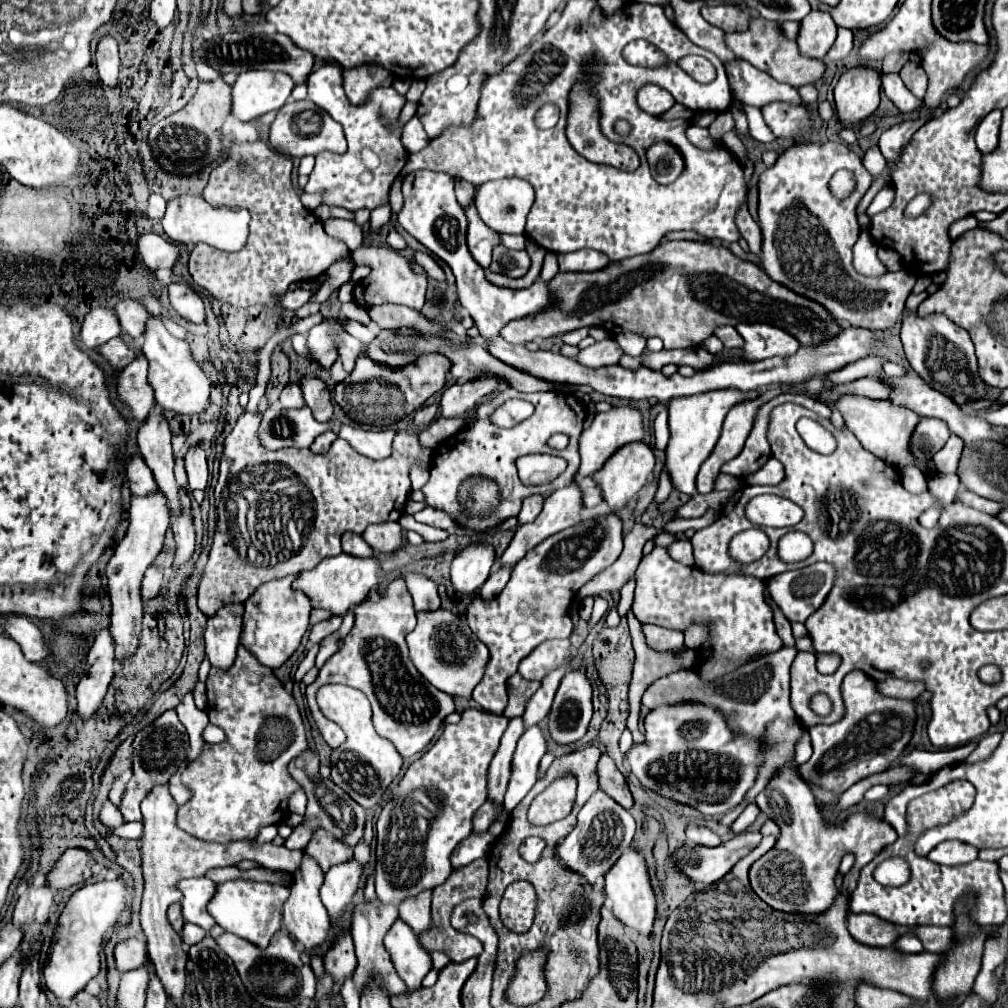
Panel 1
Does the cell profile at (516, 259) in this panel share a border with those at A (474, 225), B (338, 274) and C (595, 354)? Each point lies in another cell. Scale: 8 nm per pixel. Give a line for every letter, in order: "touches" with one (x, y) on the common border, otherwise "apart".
A: touches (491, 255)
B: apart
C: apart

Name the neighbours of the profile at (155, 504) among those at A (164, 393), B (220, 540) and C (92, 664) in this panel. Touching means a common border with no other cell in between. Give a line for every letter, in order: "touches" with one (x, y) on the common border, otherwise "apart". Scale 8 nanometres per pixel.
A: apart
B: apart
C: touches (113, 638)

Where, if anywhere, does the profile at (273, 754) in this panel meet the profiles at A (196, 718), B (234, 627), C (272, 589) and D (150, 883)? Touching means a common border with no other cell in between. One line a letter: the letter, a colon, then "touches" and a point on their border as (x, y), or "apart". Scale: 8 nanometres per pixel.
A: touches (198, 756)
B: touches (233, 661)
C: touches (255, 657)
D: touches (204, 840)

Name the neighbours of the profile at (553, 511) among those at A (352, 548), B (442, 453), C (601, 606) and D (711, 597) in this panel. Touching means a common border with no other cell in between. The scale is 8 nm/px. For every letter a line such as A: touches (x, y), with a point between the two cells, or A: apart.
A: apart
B: touches (560, 488)
C: apart
D: apart

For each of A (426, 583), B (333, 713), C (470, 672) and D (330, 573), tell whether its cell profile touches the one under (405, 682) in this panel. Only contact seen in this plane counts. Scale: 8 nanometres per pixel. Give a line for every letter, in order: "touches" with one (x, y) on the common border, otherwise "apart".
A: touches (409, 592)
B: touches (342, 728)
C: touches (415, 666)
D: touches (361, 601)

